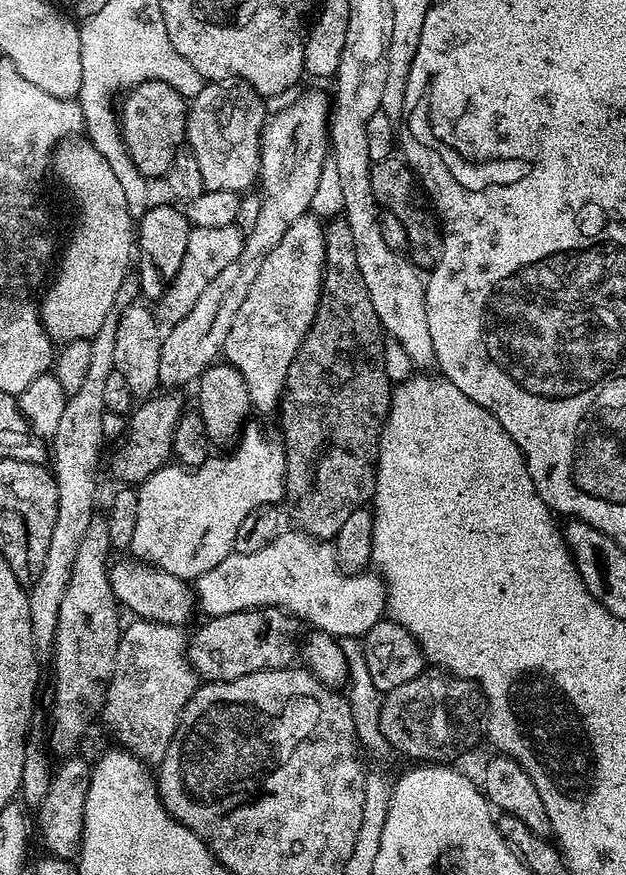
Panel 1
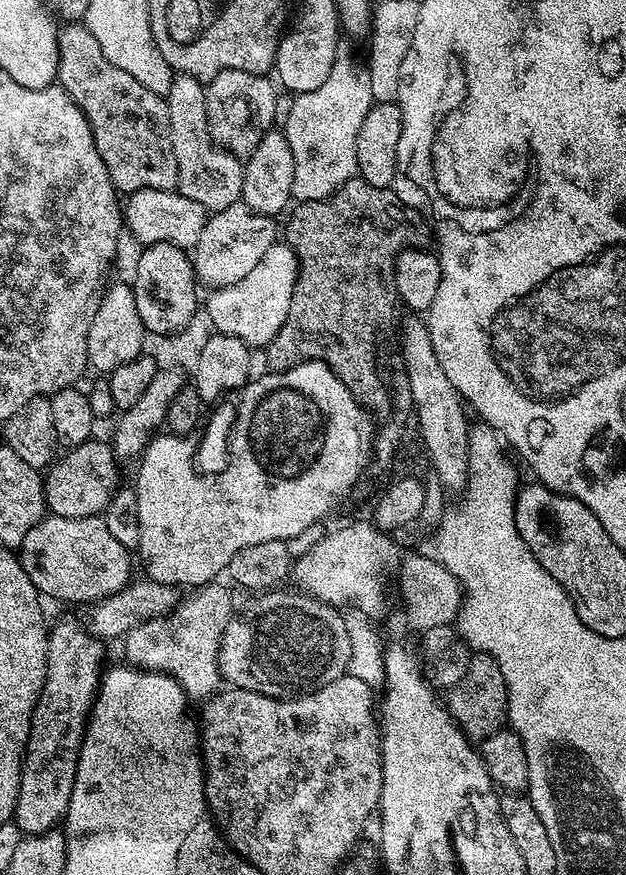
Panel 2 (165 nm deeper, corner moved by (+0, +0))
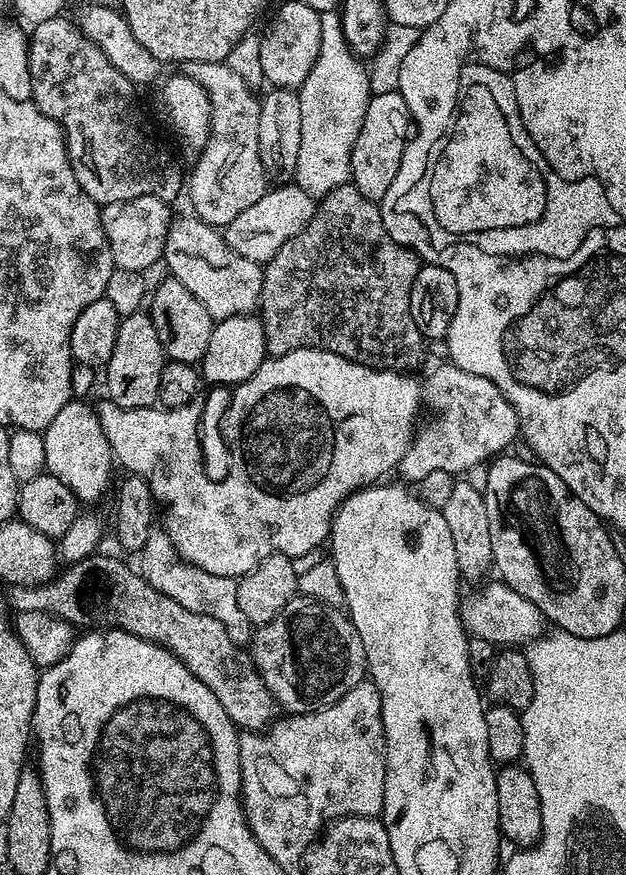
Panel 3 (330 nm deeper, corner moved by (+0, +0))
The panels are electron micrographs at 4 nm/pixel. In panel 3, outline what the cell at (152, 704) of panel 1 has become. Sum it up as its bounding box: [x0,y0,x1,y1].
[138,530,254,646]

